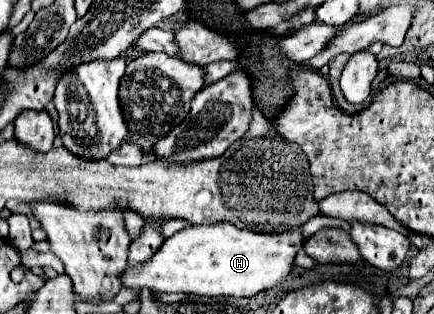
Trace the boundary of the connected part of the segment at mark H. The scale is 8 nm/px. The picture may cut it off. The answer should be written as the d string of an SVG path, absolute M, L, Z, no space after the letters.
M221 222L221 224L213 224L213 226L187 226L179 232L175 232L173 236L169 236L149 260L145 260L141 264L127 266L119 274L119 280L121 280L123 288L135 290L135 292L149 288L151 292L167 292L167 294L183 292L187 295L209 298L251 297L261 290L273 288L279 280L283 280L289 274L295 254L301 250L303 240L305 240L305 236L301 236L299 228L283 232L283 234L261 234L261 232L253 232L253 230L235 228L229 222Z

